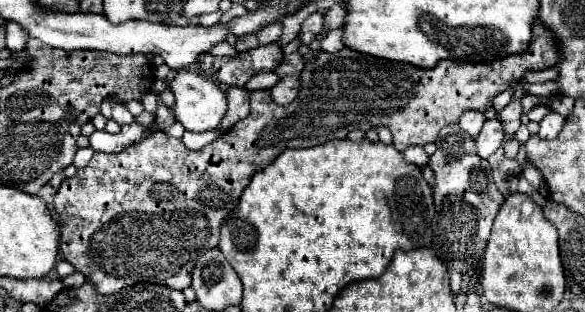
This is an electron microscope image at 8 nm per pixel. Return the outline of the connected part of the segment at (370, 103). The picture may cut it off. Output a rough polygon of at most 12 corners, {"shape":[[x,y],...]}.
{"shape":[[318,51],[294,103],[200,151],[150,131],[54,195],[60,253],[102,295],[190,287],[282,151],[486,111],[526,53],[434,69]]}

